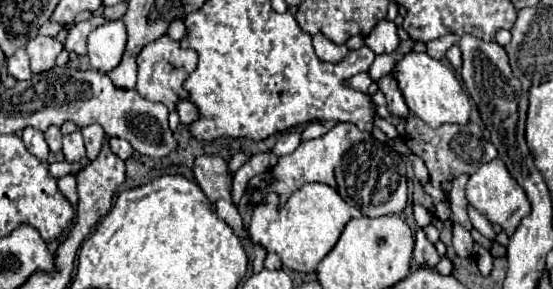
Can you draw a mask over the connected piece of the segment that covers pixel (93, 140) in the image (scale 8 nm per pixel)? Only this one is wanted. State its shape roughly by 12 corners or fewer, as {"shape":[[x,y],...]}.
{"shape":[[100,125],[82,127],[86,155],[96,159],[106,133]]}

